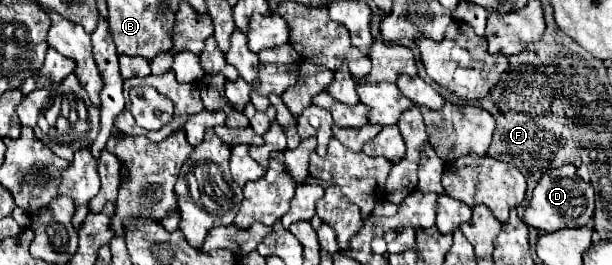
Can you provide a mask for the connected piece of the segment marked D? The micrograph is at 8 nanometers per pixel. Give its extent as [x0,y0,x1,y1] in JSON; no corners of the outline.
[524,166,594,232]

